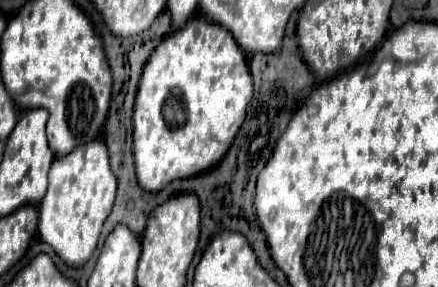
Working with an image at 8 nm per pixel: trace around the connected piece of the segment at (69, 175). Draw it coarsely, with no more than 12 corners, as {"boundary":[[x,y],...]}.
{"boundary":[[106,144],[56,158],[38,234],[74,268],[96,250],[116,176]]}

